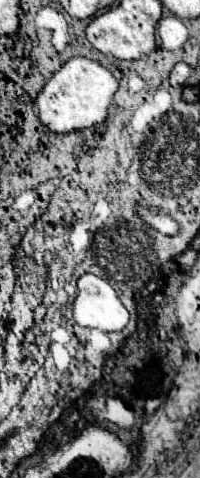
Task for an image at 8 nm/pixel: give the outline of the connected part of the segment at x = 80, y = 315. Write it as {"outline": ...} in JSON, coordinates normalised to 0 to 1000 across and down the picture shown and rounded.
{"outline":[[[425,571],[395,579],[385,600],[395,617],[365,634],[365,655],[395,680],[515,692],[605,692],[645,676],[645,651],[525,584]]]}

